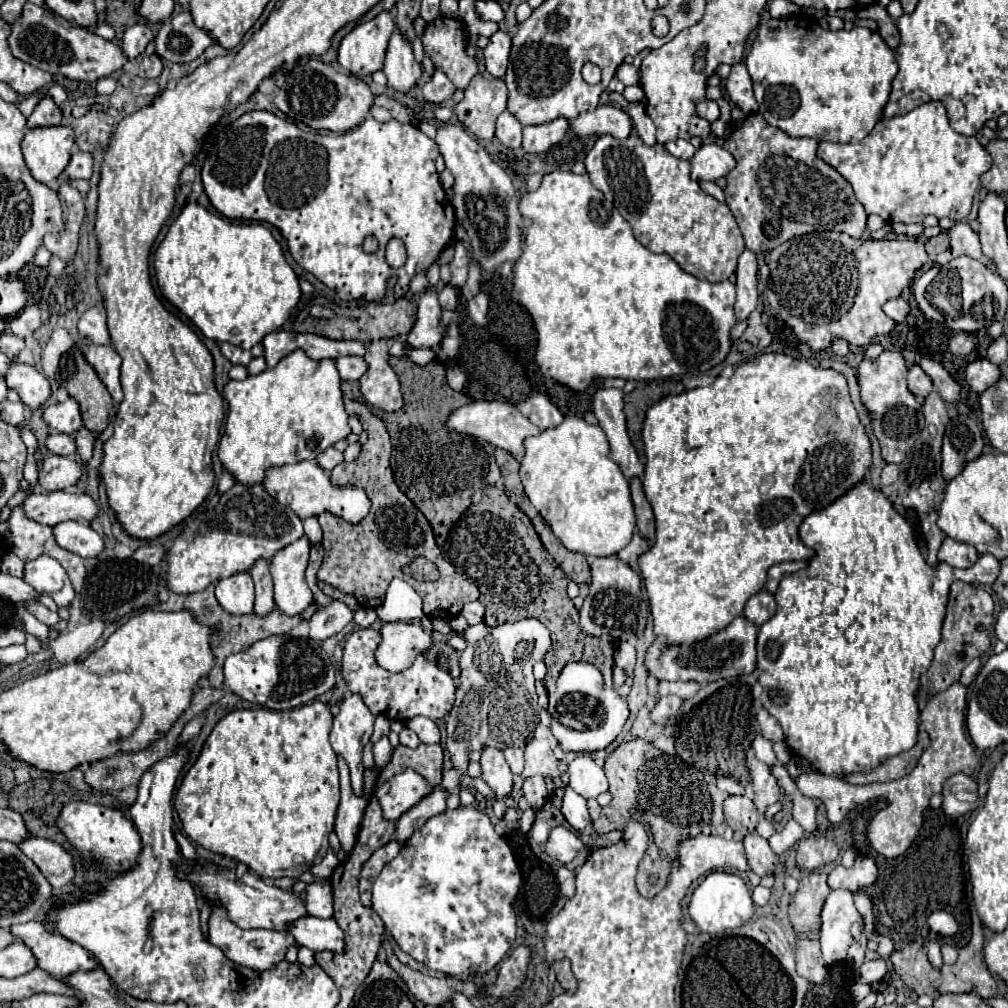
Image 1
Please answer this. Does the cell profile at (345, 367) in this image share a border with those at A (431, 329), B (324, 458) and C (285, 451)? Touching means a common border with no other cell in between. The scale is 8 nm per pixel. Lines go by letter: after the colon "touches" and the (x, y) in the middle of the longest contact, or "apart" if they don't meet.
A: apart
B: apart
C: touches (337, 370)

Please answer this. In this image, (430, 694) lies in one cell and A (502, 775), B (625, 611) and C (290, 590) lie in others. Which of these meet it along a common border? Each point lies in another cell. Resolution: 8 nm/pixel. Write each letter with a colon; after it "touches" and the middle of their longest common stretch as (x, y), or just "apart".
A: apart
B: apart
C: apart

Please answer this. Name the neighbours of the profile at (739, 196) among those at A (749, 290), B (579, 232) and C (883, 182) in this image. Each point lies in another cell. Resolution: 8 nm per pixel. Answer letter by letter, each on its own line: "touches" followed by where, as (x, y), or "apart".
A: touches (751, 251)
B: apart
C: touches (842, 177)

